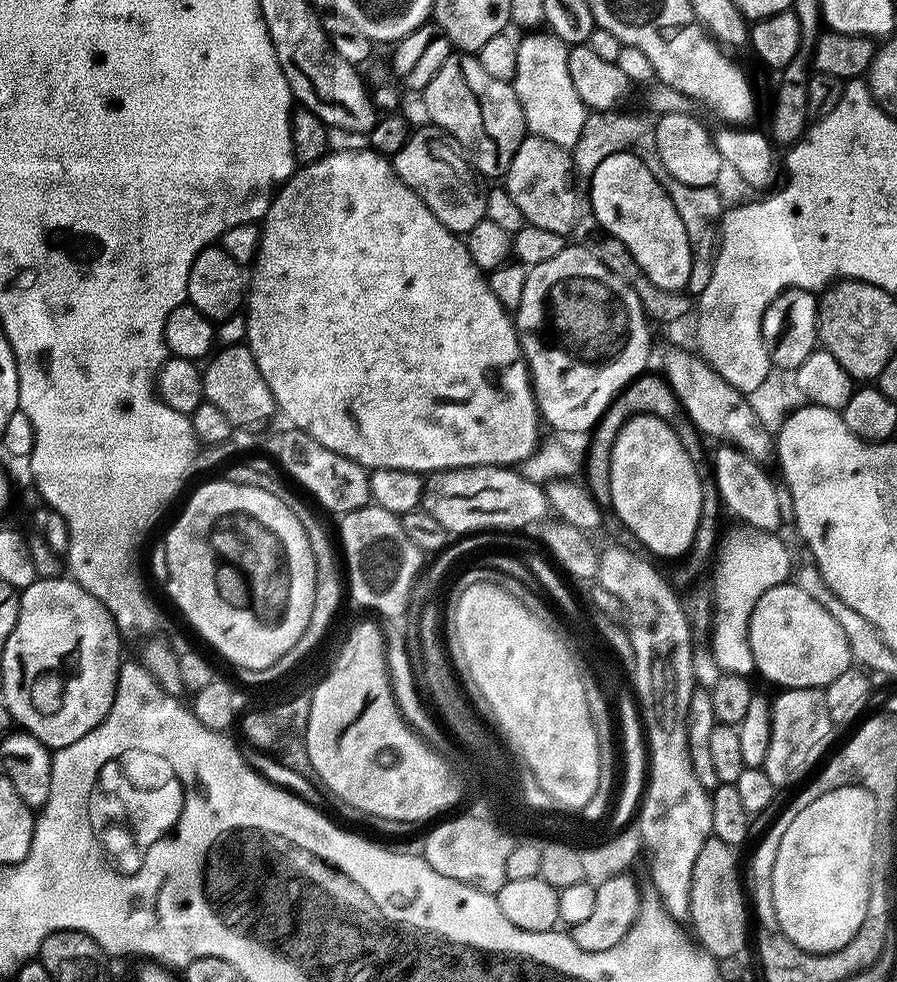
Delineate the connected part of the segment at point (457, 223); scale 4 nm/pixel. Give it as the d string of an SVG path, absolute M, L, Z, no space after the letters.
M427 126L420 128L409 135L408 140L391 157L392 170L398 179L404 183L446 226L457 234L466 234L478 226L478 222L486 219L485 189L480 188L481 181L474 171L471 163L466 159L465 153L454 143L451 136L441 128Z

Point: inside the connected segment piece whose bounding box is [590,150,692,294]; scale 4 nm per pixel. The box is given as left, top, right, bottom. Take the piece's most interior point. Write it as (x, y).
(628, 202)

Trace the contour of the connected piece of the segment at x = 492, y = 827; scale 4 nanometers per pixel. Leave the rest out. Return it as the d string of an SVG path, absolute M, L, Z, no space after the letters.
M465 814L459 816L457 820L448 820L438 825L425 838L422 849L424 861L446 878L454 878L471 888L495 894L508 879L506 858L510 858L513 837L490 821L480 821Z

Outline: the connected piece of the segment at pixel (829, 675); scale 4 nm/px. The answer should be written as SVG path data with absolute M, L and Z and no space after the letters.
M795 582L776 585L758 598L749 622L749 642L755 671L781 684L779 687L784 690L825 689L838 674L854 664L850 642L846 642L842 626L838 626L806 590L798 590Z

